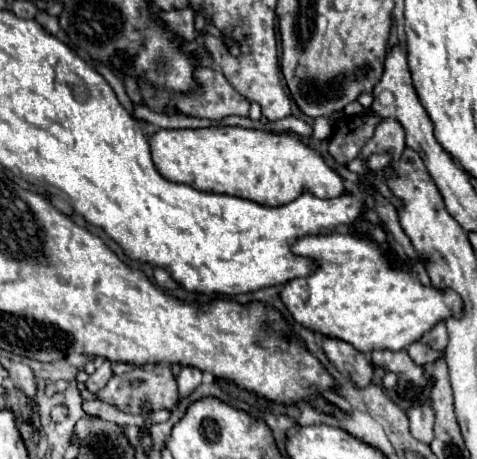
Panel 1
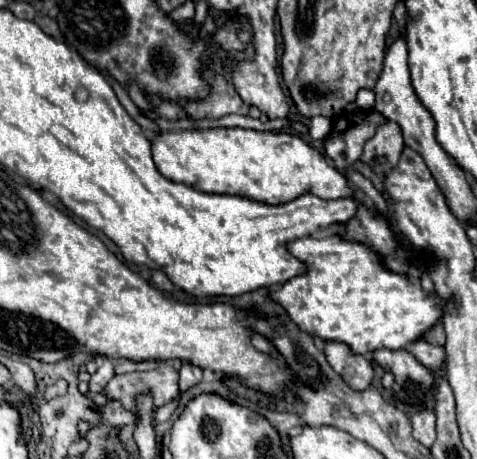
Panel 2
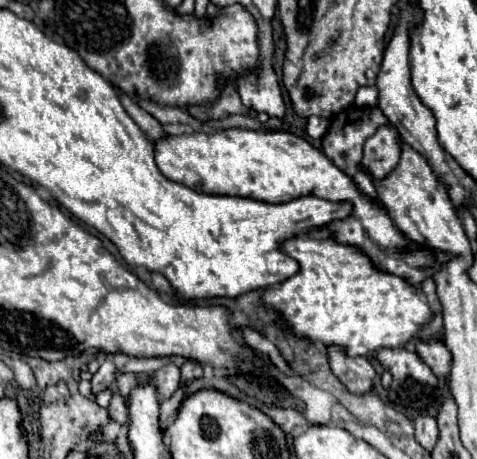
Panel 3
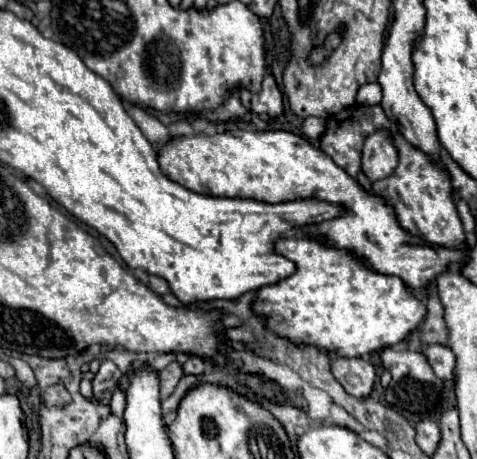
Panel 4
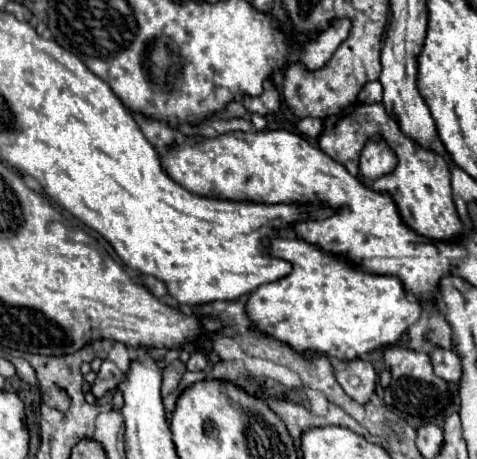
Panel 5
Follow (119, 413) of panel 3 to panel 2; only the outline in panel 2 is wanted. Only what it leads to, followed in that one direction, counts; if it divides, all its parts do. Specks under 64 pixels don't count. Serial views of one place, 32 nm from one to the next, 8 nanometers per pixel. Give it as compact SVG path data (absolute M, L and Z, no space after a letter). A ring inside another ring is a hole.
M110 401L104 406L98 406L99 410L104 414L107 422L115 426L124 426L134 424L136 416L125 410L118 401Z

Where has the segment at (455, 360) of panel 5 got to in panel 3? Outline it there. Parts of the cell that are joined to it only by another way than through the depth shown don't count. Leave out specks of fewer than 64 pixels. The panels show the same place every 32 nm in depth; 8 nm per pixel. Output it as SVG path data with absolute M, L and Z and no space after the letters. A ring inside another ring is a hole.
M418 342L416 344L416 352L420 352L420 358L432 368L432 372L440 380L448 380L450 378L452 354L450 354L450 350L442 342L432 342L432 344Z

